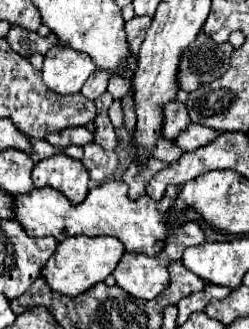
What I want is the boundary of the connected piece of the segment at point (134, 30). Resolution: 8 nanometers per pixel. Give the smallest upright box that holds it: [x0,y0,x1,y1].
[125,16,151,54]

